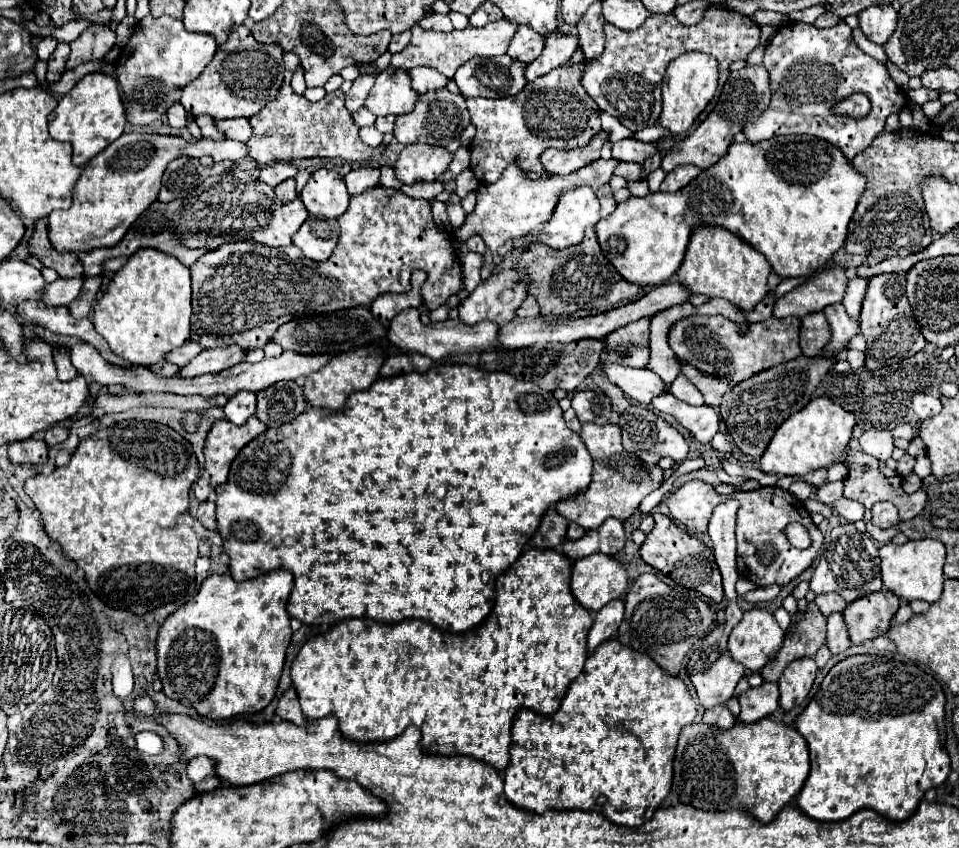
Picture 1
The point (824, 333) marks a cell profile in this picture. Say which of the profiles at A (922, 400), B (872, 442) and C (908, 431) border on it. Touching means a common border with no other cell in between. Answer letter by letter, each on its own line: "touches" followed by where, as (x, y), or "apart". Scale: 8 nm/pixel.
A: apart
B: apart
C: apart

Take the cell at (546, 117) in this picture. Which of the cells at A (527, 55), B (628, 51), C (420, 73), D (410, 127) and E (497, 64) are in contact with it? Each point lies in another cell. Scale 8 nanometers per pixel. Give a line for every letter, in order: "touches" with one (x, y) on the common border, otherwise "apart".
A: apart
B: touches (586, 89)
C: apart
D: touches (467, 109)
E: touches (497, 97)

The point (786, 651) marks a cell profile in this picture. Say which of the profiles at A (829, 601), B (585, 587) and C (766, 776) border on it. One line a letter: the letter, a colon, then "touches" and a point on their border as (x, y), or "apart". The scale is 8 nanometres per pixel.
A: touches (819, 610)
B: apart
C: apart

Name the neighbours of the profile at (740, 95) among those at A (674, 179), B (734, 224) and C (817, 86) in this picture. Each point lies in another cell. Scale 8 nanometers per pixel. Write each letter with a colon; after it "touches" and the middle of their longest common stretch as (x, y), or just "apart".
A: touches (684, 165)
B: touches (719, 160)
C: touches (770, 97)

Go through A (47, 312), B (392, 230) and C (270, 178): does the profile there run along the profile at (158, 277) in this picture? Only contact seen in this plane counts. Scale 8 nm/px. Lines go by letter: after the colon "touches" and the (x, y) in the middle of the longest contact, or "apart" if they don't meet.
A: touches (108, 344)
B: touches (189, 327)
C: apart

